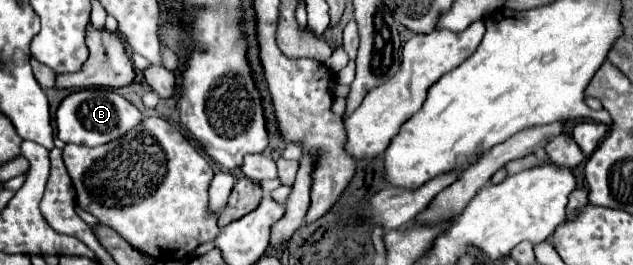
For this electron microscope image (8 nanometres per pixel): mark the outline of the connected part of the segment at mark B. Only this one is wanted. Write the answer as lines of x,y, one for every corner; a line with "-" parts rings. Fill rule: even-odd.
80,89
70,93
56,111
56,127
58,127
58,139
64,143
76,143
86,147
104,145
108,141
114,141
122,137
126,131
136,127
142,121
142,113
122,95
110,89

